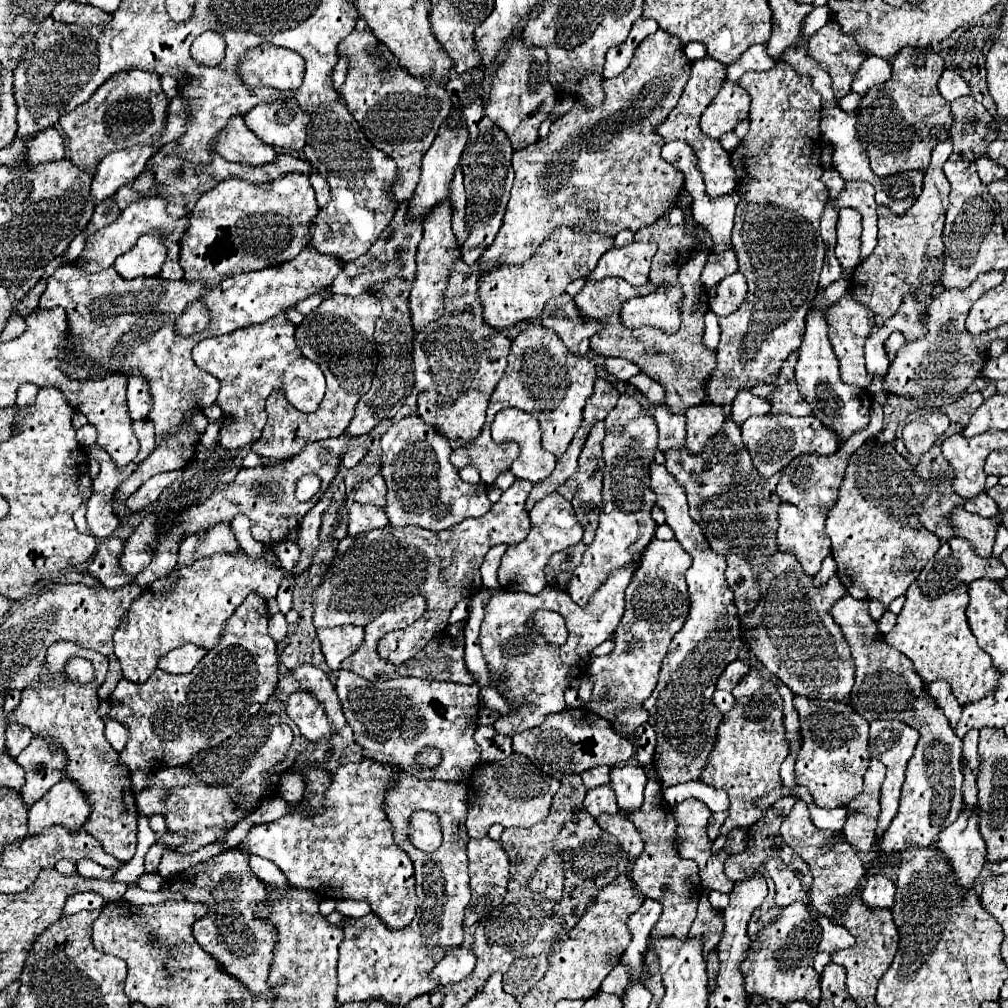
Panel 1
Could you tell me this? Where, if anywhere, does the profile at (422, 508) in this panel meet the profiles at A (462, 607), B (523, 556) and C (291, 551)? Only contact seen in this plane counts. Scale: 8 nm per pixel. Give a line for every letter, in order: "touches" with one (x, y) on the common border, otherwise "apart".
A: apart
B: apart
C: apart

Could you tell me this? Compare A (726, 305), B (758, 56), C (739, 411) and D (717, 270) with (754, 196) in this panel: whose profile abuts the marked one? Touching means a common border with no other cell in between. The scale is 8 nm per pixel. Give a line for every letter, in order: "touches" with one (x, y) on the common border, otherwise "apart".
A: touches (743, 299)
B: touches (757, 71)
C: touches (733, 399)
D: touches (737, 258)

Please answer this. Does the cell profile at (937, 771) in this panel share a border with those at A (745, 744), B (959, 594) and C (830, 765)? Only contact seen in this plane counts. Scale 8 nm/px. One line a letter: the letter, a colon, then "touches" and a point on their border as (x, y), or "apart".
A: apart
B: touches (905, 656)
C: touches (859, 713)

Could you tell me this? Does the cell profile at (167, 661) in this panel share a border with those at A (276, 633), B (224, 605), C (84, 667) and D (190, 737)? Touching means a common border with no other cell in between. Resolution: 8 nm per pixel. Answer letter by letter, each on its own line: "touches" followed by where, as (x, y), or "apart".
A: apart
B: touches (179, 647)
C: apart
D: touches (183, 673)

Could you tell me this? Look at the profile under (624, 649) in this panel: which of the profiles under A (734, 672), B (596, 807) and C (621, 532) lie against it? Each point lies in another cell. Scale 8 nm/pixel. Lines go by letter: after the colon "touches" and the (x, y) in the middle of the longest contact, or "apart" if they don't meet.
A: apart
B: apart
C: touches (646, 547)

